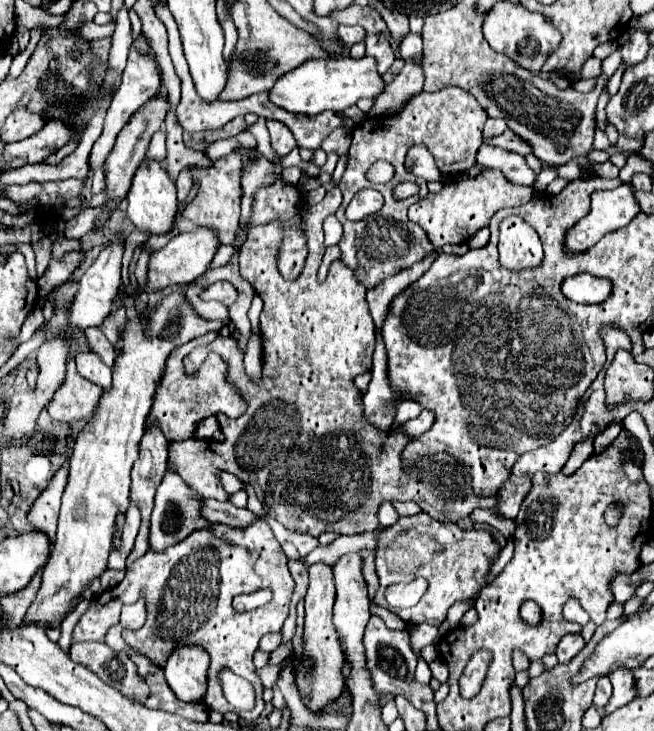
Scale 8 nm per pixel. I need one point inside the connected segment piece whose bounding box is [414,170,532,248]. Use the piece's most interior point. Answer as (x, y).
(460, 210)

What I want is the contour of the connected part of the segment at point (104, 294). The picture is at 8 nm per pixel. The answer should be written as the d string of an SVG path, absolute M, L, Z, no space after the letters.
M112 242L110 246L106 246L100 252L100 256L94 260L94 264L80 278L80 288L78 288L78 294L74 298L70 318L68 318L68 322L74 330L82 330L82 328L88 328L88 326L100 326L100 322L112 312L114 296L118 294L118 286L120 286L122 252L124 252L124 244Z

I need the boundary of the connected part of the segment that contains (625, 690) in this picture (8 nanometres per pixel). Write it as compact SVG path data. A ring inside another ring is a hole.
M616 668L610 676L610 682L612 682L612 695L606 705L604 714L612 714L617 708L620 708L630 700L636 698L636 690L634 690L634 680L632 680L632 672L628 668Z

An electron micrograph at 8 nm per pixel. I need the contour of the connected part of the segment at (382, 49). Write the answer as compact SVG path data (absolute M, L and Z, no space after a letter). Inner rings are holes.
M370 34L366 40L366 54L374 56L378 62L378 72L386 74L386 70L394 62L394 50L384 34Z

